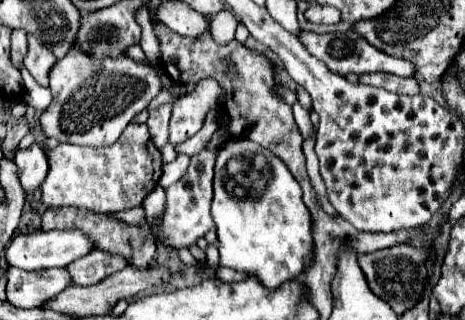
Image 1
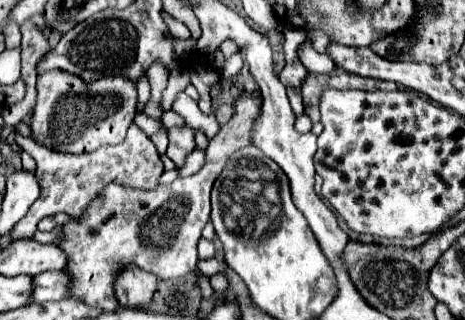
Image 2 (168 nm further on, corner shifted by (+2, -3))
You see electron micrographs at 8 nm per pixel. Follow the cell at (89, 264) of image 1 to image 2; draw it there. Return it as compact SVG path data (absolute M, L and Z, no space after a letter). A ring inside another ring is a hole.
M50 271L32 277L32 303L60 301L66 297L66 273Z

